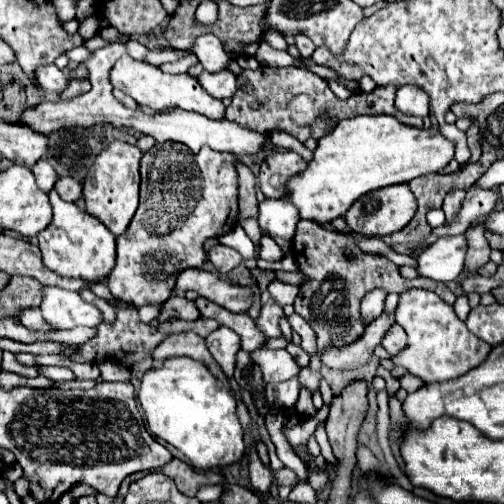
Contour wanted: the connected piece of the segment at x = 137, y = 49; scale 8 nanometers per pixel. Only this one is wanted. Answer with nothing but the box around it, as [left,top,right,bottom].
[126,40,148,60]

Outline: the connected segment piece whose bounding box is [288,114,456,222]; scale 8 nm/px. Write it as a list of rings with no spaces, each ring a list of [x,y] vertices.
[[[356,116],[342,120],[328,136],[318,140],[314,160],[306,170],[288,180],[290,200],[300,210],[304,220],[332,222],[344,216],[352,202],[372,190],[408,184],[410,180],[440,172],[454,158],[456,144],[432,128],[412,128],[398,122],[394,116]]]

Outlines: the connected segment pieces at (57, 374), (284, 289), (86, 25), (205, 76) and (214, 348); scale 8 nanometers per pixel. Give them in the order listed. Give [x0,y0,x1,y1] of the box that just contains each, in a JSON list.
[[35,365,76,381],[268,280,300,306],[78,16,100,38],[198,70,238,100],[206,326,240,379]]

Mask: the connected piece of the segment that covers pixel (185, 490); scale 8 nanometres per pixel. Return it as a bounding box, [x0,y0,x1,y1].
[156,458,224,496]

